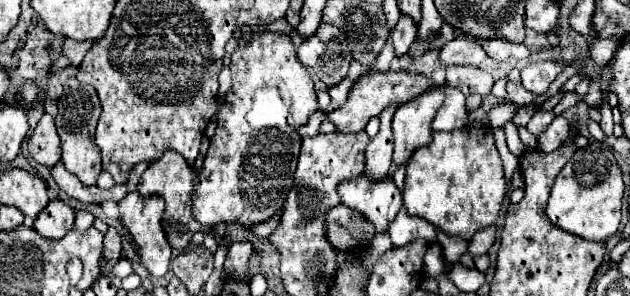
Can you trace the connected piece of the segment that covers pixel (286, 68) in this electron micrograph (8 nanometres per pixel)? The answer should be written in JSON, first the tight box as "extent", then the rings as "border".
{"extent":[193,31,317,227],"border":[[[253,31],[249,39],[239,39],[231,55],[231,73],[233,85],[225,95],[225,107],[219,113],[217,129],[211,137],[211,145],[199,175],[199,185],[193,195],[193,215],[205,227],[213,227],[221,221],[261,223],[283,207],[287,193],[293,187],[293,173],[301,149],[297,127],[305,125],[317,111],[313,79],[297,59],[295,45],[287,33]]]}

